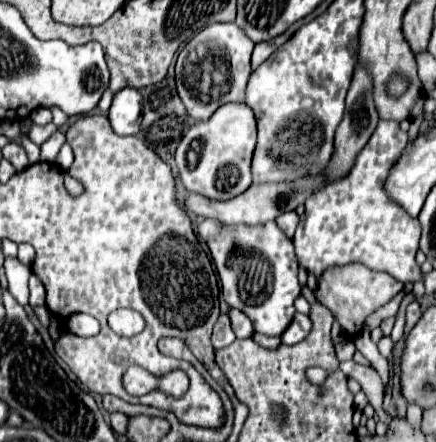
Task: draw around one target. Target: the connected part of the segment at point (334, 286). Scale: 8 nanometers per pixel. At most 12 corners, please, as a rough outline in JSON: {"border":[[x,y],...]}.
{"border":[[362,264],[318,278],[316,300],[348,336],[404,284]]}

